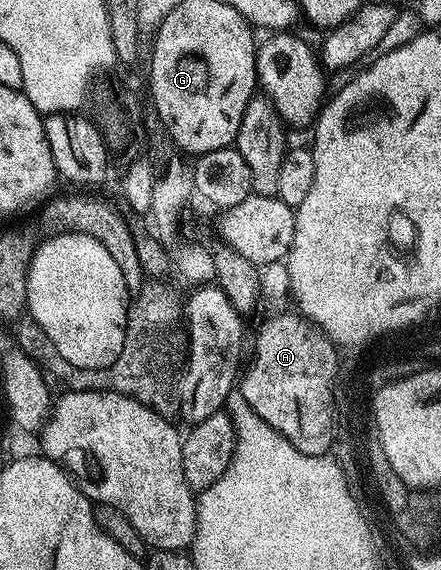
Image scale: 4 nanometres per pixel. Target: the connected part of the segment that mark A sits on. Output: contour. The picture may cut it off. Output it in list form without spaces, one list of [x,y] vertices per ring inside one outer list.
[[[271,316],[256,337],[256,355],[240,381],[241,397],[270,427],[298,451],[318,453],[330,437],[330,381],[334,375],[332,349],[308,325]]]

